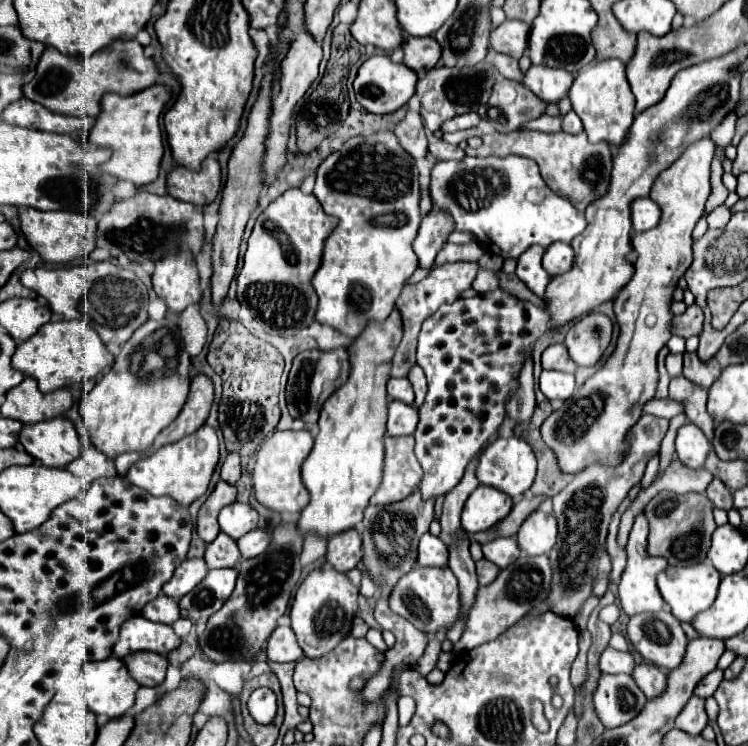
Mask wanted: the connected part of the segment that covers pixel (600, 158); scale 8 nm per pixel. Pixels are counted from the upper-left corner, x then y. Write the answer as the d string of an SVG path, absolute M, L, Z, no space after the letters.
M520 129L514 133L488 133L482 135L482 145L478 149L466 149L468 155L474 157L506 157L506 155L520 155L530 157L538 163L540 175L546 181L546 185L562 195L568 197L568 201L578 209L584 211L590 203L598 199L598 195L604 195L610 185L610 171L612 171L612 153L608 153L608 145L590 145L586 135L568 135L568 133L540 133L530 129Z

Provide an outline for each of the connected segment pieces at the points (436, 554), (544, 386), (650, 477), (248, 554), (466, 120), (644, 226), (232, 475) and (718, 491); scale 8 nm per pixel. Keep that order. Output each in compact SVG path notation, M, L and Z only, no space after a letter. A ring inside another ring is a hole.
M430 533L422 535L418 547L418 563L420 567L448 567L448 547L444 541Z
M542 371L540 375L540 391L548 399L570 399L574 393L574 375L558 373L558 371Z
M656 454L649 460L645 469L644 476L640 482L642 489L649 487L653 483L654 479L656 478L657 471L659 469L659 464L659 454Z
M256 529L256 531L250 531L248 535L244 535L244 539L238 539L236 543L240 547L242 559L252 559L266 551L266 547L270 545L270 535L262 529Z
M464 113L464 115L458 115L450 121L446 121L444 127L440 127L440 129L442 129L442 133L452 133L452 131L460 131L460 129L472 129L478 123L480 123L478 113Z
M640 197L632 201L630 211L632 211L634 231L648 231L656 227L660 221L660 207L650 197Z
M228 453L222 465L222 479L230 485L234 485L240 479L240 457L236 453Z
M712 479L712 483L706 489L706 495L714 503L714 507L726 511L732 509L732 491L720 479Z

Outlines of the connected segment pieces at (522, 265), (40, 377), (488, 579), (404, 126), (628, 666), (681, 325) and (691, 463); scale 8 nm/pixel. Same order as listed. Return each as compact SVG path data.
M532 245L528 251L524 251L518 257L518 267L516 267L516 275L522 279L522 283L526 283L526 287L540 297L544 295L544 289L550 281L550 275L542 267L542 255L544 255L544 249L538 245Z
M50 321L32 339L18 345L12 365L38 381L40 391L50 393L60 387L70 387L88 379L96 379L114 363L114 355L106 349L100 335L84 321Z
M480 559L480 561L476 563L476 573L478 573L478 583L480 583L480 585L488 585L488 583L492 583L492 581L496 579L496 575L500 573L500 569L498 569L498 565L494 565L492 561Z
M408 111L404 121L400 121L394 129L400 145L414 157L420 159L428 153L428 139L422 115L418 111Z
M606 647L600 655L600 671L604 673L632 673L634 659L630 653L616 651L612 647Z
M694 303L686 309L686 313L682 313L680 317L674 317L672 323L672 333L680 335L684 339L692 337L692 335L700 335L702 331L702 323L704 323L704 313L700 311L700 307Z
M684 423L678 429L678 433L676 433L676 455L686 467L690 467L690 469L702 467L706 461L708 449L710 449L708 439L700 427L696 427L694 423Z

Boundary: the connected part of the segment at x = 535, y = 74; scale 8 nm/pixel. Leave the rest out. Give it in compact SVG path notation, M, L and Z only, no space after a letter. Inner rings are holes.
M532 65L524 73L524 87L534 91L534 95L546 103L556 103L562 97L568 95L568 89L572 87L572 75L568 71L550 69L550 67L536 67Z

